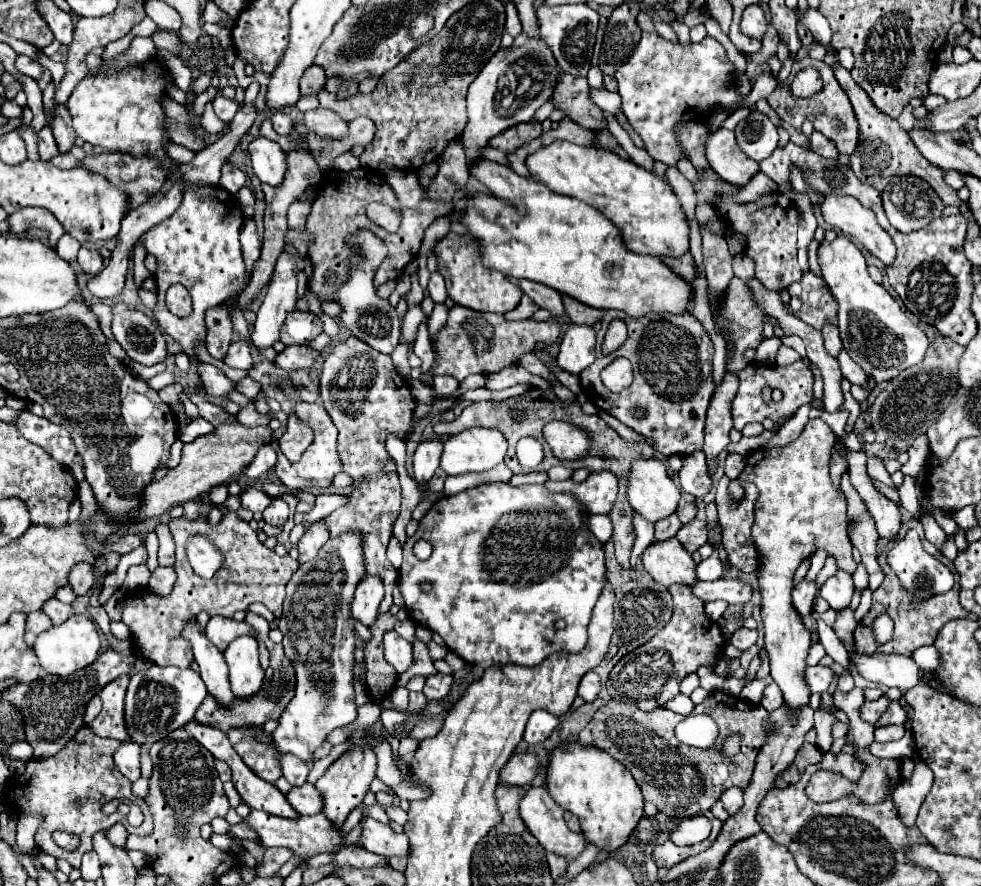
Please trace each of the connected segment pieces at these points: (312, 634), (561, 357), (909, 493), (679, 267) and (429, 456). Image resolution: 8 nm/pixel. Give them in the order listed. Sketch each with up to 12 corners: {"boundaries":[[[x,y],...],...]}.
{"boundaries":[[[359,530],[329,538],[287,584],[295,698],[273,732],[313,762],[357,718],[351,600]],[[571,324],[557,368],[579,376],[595,360],[595,330]],[[905,476],[899,488],[901,506],[913,516],[923,514],[915,482]],[[691,254],[681,260],[663,258],[679,276],[693,282],[695,264]],[[431,438],[417,446],[413,478],[427,484],[439,468],[443,442]]]}

